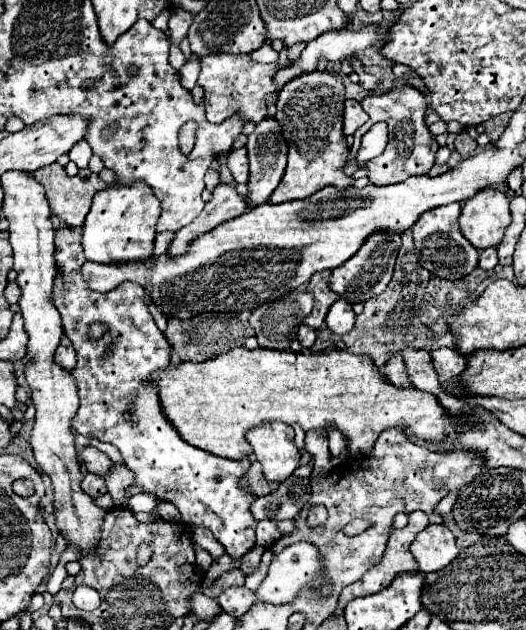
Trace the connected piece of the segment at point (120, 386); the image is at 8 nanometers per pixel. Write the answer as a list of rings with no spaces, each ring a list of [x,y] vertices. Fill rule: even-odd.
[[[59,226],[55,234],[55,264],[57,264],[57,276],[55,276],[55,286],[53,286],[53,304],[61,314],[61,324],[63,332],[69,336],[73,342],[79,362],[77,368],[71,372],[73,378],[77,380],[79,386],[79,398],[81,406],[77,414],[73,416],[71,424],[79,434],[93,434],[93,438],[113,444],[125,460],[125,466],[135,474],[135,484],[141,486],[145,492],[153,494],[159,500],[167,500],[177,506],[177,510],[183,516],[185,524],[191,526],[203,526],[213,532],[213,536],[223,544],[225,552],[231,558],[241,558],[245,556],[253,546],[255,546],[255,528],[257,520],[253,520],[249,506],[255,500],[255,496],[247,494],[237,486],[241,476],[249,470],[251,462],[247,458],[243,460],[227,460],[227,458],[217,458],[205,450],[193,448],[187,444],[177,430],[167,422],[167,418],[161,412],[159,398],[155,394],[155,388],[145,384],[147,376],[157,370],[157,368],[167,368],[169,366],[169,352],[171,346],[167,338],[159,332],[155,326],[155,320],[145,304],[145,290],[139,284],[125,282],[117,286],[113,292],[99,294],[89,288],[89,284],[83,280],[83,274],[79,268],[87,262],[83,256],[83,246],[81,246],[81,228],[67,228]],[[91,322],[103,322],[109,326],[107,334],[99,340],[89,340],[85,334],[91,326]],[[125,410],[133,410],[135,424],[129,424],[125,420]]]

